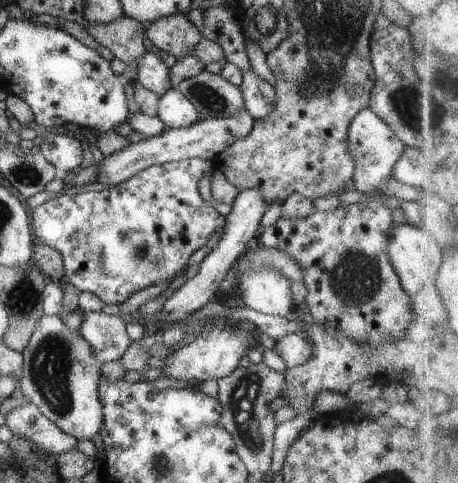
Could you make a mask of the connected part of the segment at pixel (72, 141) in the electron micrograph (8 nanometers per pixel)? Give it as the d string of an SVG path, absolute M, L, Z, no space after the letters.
M49 134L39 147L41 155L56 167L59 176L79 167L85 159L85 146L76 138L65 134Z

